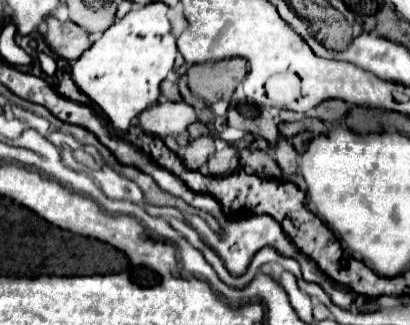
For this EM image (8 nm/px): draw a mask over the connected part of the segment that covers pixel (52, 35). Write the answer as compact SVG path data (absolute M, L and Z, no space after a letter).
M48 18L46 26L48 26L48 30L46 30L48 46L60 58L68 60L68 64L76 62L92 46L88 32L80 26L76 26L74 22L60 22L56 18Z

